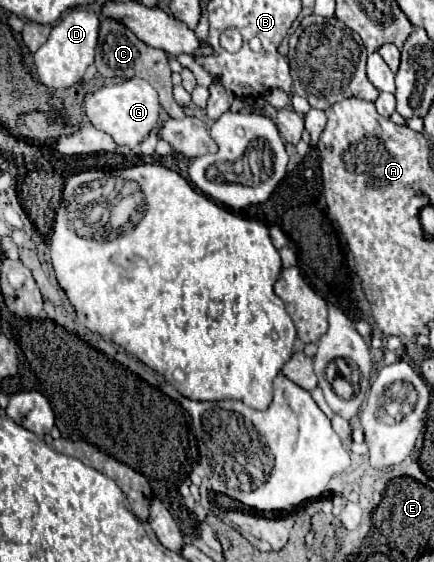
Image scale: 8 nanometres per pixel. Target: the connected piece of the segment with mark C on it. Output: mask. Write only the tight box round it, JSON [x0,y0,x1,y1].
[95,16,185,118]

